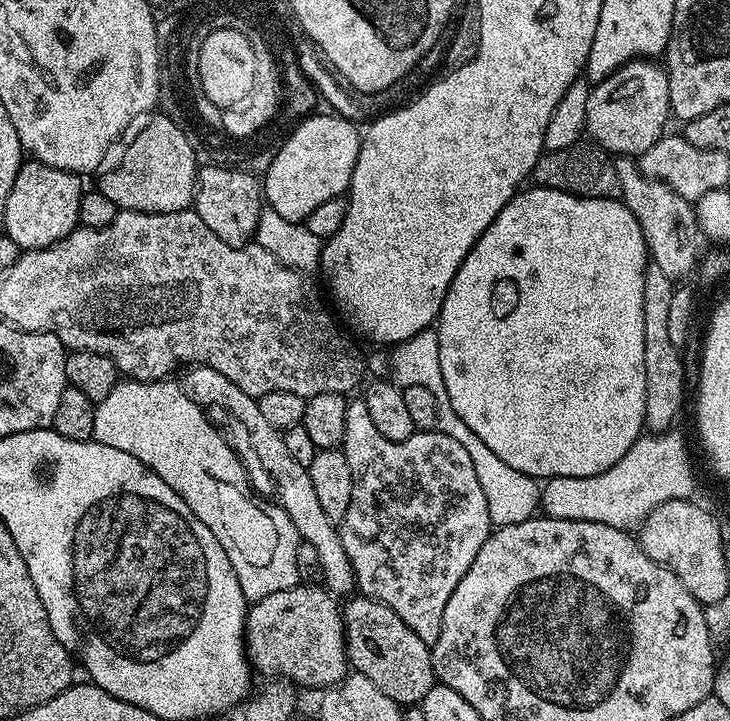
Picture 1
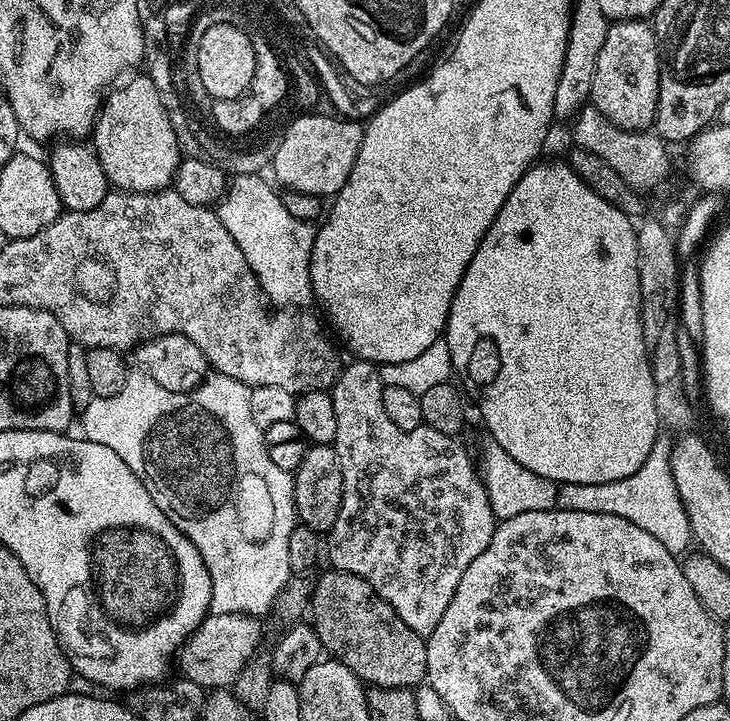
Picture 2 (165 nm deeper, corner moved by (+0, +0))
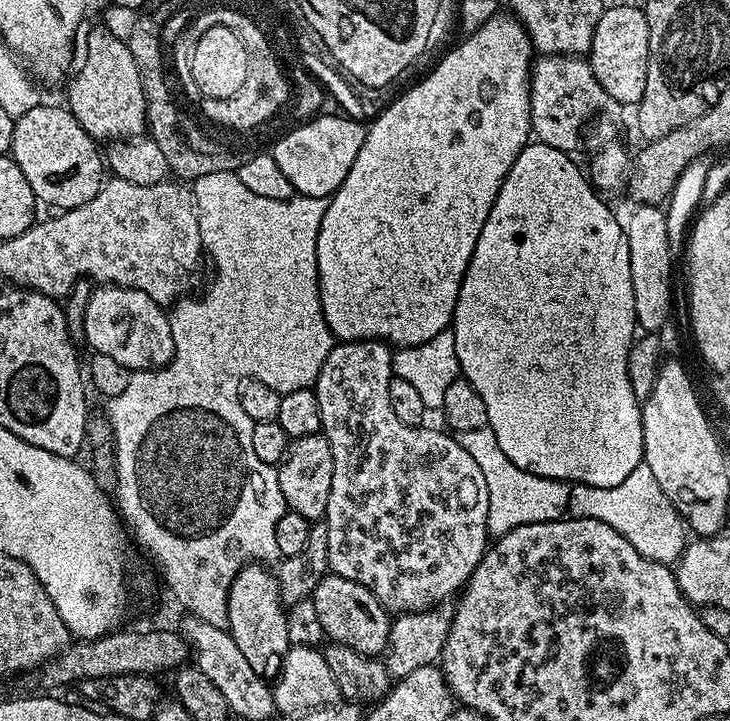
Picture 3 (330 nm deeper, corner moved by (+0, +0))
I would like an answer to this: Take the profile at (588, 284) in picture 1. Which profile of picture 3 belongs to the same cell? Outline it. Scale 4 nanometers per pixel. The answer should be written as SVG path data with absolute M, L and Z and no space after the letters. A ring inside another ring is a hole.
M539 142L525 144L523 150L518 154L518 158L514 158L514 166L510 166L510 170L502 182L502 190L498 190L498 198L486 218L486 226L482 226L482 234L478 234L478 242L474 246L474 254L470 258L470 266L466 266L466 274L462 278L462 286L458 290L458 302L454 306L450 331L454 334L454 346L456 347L458 362L460 363L460 376L468 380L470 386L474 386L474 390L478 390L478 395L482 397L482 403L486 405L487 427L494 434L494 438L498 438L498 446L502 446L502 454L506 454L506 458L510 458L510 462L514 462L514 466L522 466L522 470L527 472L533 472L539 476L554 478L555 480L567 480L572 484L599 484L601 486L605 484L620 484L626 478L626 474L630 474L630 470L634 470L634 466L638 466L644 459L642 401L634 394L634 386L630 384L630 370L628 369L632 341L638 335L636 311L634 310L634 282L630 282L630 246L624 233L624 224L621 221L616 221L615 214L604 205L605 197L592 187L592 181L586 175L585 169L583 172L572 160L575 159L569 153L562 150L554 150L554 146L546 146Z

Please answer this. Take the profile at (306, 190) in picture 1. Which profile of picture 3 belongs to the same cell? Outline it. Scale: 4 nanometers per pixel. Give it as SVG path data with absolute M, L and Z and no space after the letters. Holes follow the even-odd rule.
M349 116L318 118L318 123L312 128L301 129L300 132L292 136L287 136L283 143L272 150L274 162L278 162L278 167L282 169L282 174L290 178L293 189L301 196L313 196L322 198L331 197L332 193L346 182L346 174L350 174L350 166L354 166L354 158L358 158L358 150L362 150L364 141L365 125L359 120L352 120Z

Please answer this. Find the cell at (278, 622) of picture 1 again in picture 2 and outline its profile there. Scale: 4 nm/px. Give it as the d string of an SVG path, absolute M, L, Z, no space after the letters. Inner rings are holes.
M212 612L193 630L178 653L179 675L190 682L198 682L205 690L228 690L237 676L251 662L256 648L261 647L261 621L246 614L218 614Z

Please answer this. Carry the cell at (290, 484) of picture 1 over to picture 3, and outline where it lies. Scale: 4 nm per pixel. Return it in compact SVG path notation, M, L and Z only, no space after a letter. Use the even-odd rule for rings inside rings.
M105 283L103 286L93 287L92 297L89 299L89 305L86 306L84 344L87 347L92 347L91 351L95 354L106 354L109 358L116 359L119 364L126 366L131 373L151 372L153 368L167 368L174 358L174 334L170 330L168 318L169 313L165 311L161 304L154 302L154 298L150 298L150 294L142 294L142 290L134 290L133 288L121 288L119 284Z

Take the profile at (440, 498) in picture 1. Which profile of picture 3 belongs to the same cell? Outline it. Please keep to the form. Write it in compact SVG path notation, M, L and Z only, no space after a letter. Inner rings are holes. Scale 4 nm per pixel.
M346 340L333 343L330 354L326 354L326 362L322 362L322 370L318 374L314 391L318 398L318 410L322 413L322 434L330 442L330 454L334 454L334 478L330 481L330 502L326 502L326 514L323 521L329 528L329 569L342 578L357 580L362 586L371 588L378 598L378 602L389 613L403 614L405 612L427 612L445 603L447 596L455 597L467 584L468 579L474 574L478 562L490 547L488 535L488 511L490 510L490 494L486 494L486 478L462 450L455 435L447 431L439 432L429 426L406 426L395 416L394 409L390 406L390 382L394 375L392 369L392 352L383 340Z

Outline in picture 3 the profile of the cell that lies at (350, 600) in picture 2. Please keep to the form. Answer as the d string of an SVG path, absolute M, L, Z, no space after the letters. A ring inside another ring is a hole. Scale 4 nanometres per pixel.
M335 574L324 575L310 597L314 602L314 610L318 610L318 618L322 622L325 637L333 644L350 646L350 650L358 650L363 656L379 657L388 647L388 631L392 629L392 620L387 608L378 602L371 588L362 586L357 580L342 578Z

